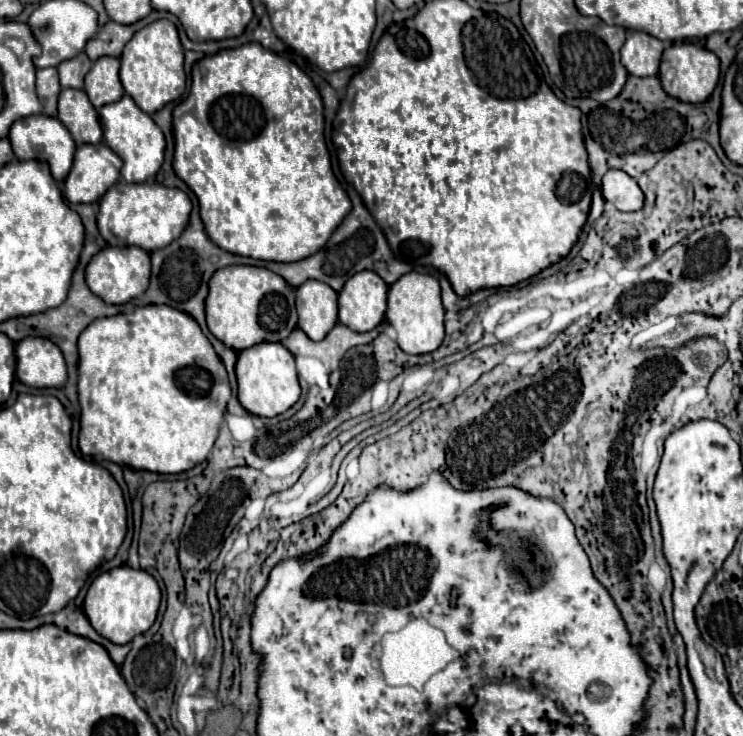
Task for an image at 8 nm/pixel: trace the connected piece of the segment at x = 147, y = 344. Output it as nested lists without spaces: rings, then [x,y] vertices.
[[[144,305],[132,313],[92,321],[78,337],[78,399],[80,399],[80,451],[132,469],[174,475],[202,463],[216,437],[230,399],[226,369],[200,325],[186,313],[168,305]]]

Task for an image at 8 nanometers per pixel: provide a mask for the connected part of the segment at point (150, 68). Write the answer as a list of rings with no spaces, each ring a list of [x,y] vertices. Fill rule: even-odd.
[[[160,19],[144,29],[140,29],[130,43],[124,47],[120,57],[120,81],[124,91],[136,101],[136,105],[154,115],[164,105],[180,99],[186,91],[186,73],[184,73],[184,49],[178,39],[178,29],[172,21]]]

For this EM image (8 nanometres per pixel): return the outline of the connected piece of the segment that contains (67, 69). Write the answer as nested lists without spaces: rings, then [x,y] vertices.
[[[86,53],[76,55],[70,61],[64,61],[62,65],[58,65],[58,73],[60,73],[60,85],[64,89],[84,89],[84,75],[90,71],[92,61],[88,59]]]

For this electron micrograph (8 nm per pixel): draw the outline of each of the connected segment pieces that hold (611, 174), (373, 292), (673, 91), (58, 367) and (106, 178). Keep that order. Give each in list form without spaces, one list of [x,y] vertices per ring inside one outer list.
[[[610,169],[602,177],[600,189],[604,199],[612,201],[620,211],[638,211],[644,205],[644,193],[638,187],[636,179],[618,169]]]
[[[360,271],[350,277],[338,293],[338,321],[352,331],[366,333],[382,323],[386,313],[388,285],[374,271]]]
[[[674,43],[662,55],[658,77],[666,93],[670,93],[670,97],[686,101],[686,103],[702,103],[716,89],[716,83],[720,77],[720,61],[706,47],[700,47],[694,43]]]
[[[26,337],[16,343],[16,375],[36,389],[64,387],[68,379],[62,351],[44,337]]]
[[[80,145],[74,165],[64,181],[64,195],[70,203],[94,203],[120,179],[122,159],[106,145]]]

